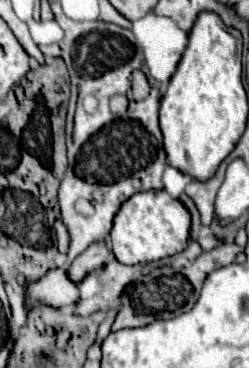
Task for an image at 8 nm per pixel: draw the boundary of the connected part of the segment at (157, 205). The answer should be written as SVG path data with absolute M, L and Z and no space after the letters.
M147 190L133 194L113 220L111 240L113 254L123 264L145 264L161 258L175 256L187 248L191 236L191 212L187 206L169 196L167 190Z

